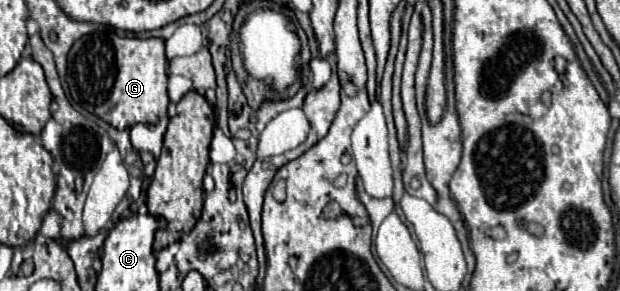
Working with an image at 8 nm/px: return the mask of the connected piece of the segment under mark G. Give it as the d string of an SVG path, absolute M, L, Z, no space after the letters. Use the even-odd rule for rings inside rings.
M114 29L90 33L74 41L68 53L68 89L72 99L88 113L98 115L116 129L136 123L158 123L168 109L166 55L160 37L120 37Z

